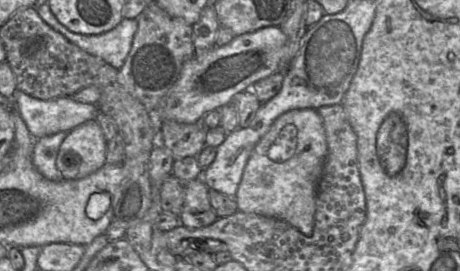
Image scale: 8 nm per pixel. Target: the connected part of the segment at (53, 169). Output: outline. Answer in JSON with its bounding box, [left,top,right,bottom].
[33,131,68,179]

